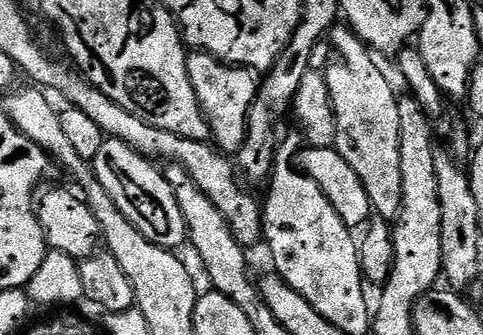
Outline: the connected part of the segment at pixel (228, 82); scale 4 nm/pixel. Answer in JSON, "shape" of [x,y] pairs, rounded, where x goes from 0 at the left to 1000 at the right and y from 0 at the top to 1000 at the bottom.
{"shape":[[[400,149],[389,158],[395,257],[424,343],[439,427],[468,460],[491,460],[505,436],[509,370],[522,310],[530,299],[536,227],[522,203],[493,203],[468,191],[433,155]]]}

